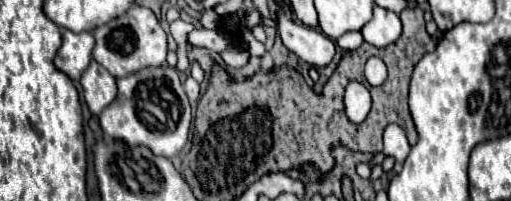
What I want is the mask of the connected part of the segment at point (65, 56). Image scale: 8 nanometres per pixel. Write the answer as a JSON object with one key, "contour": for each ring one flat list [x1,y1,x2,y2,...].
{"contour":[[63,28,63,46,55,56,55,66,63,70,73,82,79,82,81,74,91,62,95,38,91,32,71,32]]}

